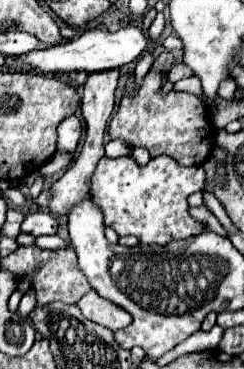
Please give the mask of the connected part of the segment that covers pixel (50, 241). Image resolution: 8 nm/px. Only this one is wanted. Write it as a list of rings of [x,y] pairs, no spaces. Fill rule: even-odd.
[[[59,235],[39,236],[36,238],[35,245],[39,245],[41,249],[63,249],[63,247],[67,247],[67,243]]]

